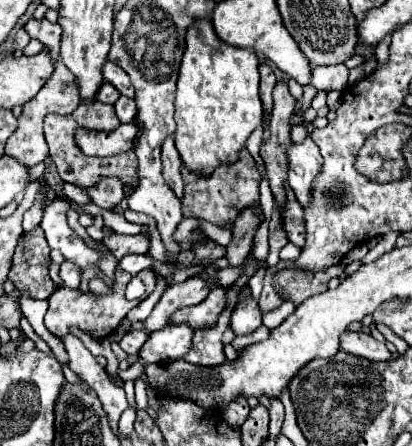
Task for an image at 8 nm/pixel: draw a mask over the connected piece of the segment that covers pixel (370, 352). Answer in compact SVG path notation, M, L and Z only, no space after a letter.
M346 331L344 337L340 337L340 347L346 353L354 353L356 357L364 357L368 361L388 361L392 359L392 353L388 347L380 341L376 341L368 333L352 333Z

